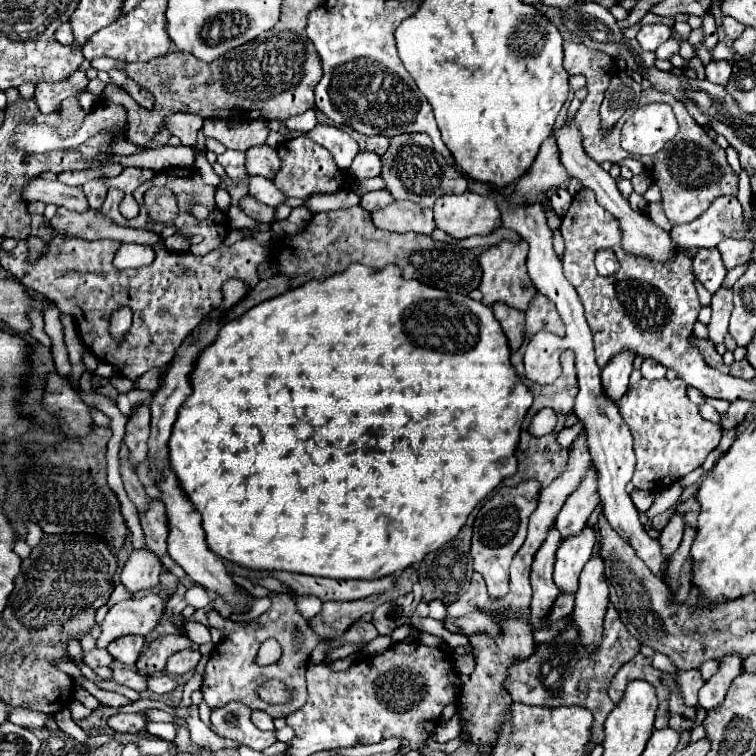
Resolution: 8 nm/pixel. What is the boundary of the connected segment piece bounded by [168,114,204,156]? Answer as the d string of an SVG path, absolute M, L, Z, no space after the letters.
M172 114L168 116L168 130L178 136L182 140L184 146L188 148L194 148L196 156L200 154L200 148L198 148L198 130L202 128L202 118L196 118L194 114Z

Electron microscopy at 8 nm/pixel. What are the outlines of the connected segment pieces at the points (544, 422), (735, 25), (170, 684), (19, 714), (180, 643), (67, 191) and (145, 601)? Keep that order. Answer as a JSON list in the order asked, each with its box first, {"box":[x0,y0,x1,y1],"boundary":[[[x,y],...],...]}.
[{"box":[528,408,556,437],"boundary":[[[544,408],[533,417],[528,432],[536,437],[540,437],[554,431],[556,426],[556,414],[551,408]]]},{"box":[722,16,746,40],"boundary":[[[728,16],[724,18],[722,24],[724,24],[724,34],[726,34],[730,40],[736,40],[736,38],[744,32],[744,28],[746,28],[742,22],[738,22],[738,20],[734,20],[734,18],[728,18]]]},{"box":[148,676,178,694],"boundary":[[[150,676],[150,680],[148,680],[148,690],[156,692],[156,694],[172,692],[176,686],[178,686],[178,682],[168,676]]]},{"box":[10,708,50,728],"boundary":[[[14,708],[10,714],[10,720],[18,726],[24,726],[24,728],[46,726],[48,718],[50,718],[50,714],[36,714],[34,710],[28,710],[28,708]]]},{"box":[136,636,192,674],"boundary":[[[162,636],[158,640],[154,640],[150,644],[150,648],[144,650],[144,654],[138,658],[136,662],[136,670],[140,672],[148,672],[148,674],[156,674],[156,672],[164,672],[166,670],[166,660],[180,652],[190,648],[192,642],[188,636]]]},{"box":[22,178,88,212],"boundary":[[[34,178],[24,186],[22,198],[26,202],[40,200],[44,204],[56,204],[56,206],[64,206],[64,208],[76,210],[76,212],[88,210],[88,200],[86,200],[82,188],[80,186],[72,188],[72,186],[66,186],[58,180],[48,182],[42,178]]]},{"box":[96,594,162,648],"boundary":[[[146,594],[142,598],[128,598],[110,606],[104,622],[102,634],[96,640],[96,648],[106,648],[112,640],[118,640],[126,634],[152,632],[162,618],[162,602],[156,594]]]}]

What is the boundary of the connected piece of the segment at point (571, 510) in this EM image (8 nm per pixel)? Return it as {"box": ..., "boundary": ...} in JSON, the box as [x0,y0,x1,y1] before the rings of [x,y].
{"box":[556,468,596,540],"boundary":[[[590,468],[584,482],[578,486],[576,492],[568,496],[568,502],[556,516],[556,528],[562,536],[562,540],[576,536],[586,526],[592,510],[596,508],[596,470]]]}

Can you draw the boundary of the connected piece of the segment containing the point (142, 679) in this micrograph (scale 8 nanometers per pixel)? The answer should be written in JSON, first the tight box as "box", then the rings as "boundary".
{"box":[112,668,146,692],"boundary":[[[114,668],[112,670],[112,682],[120,684],[120,686],[128,686],[136,692],[144,692],[146,690],[146,676],[138,674],[132,668]]]}

